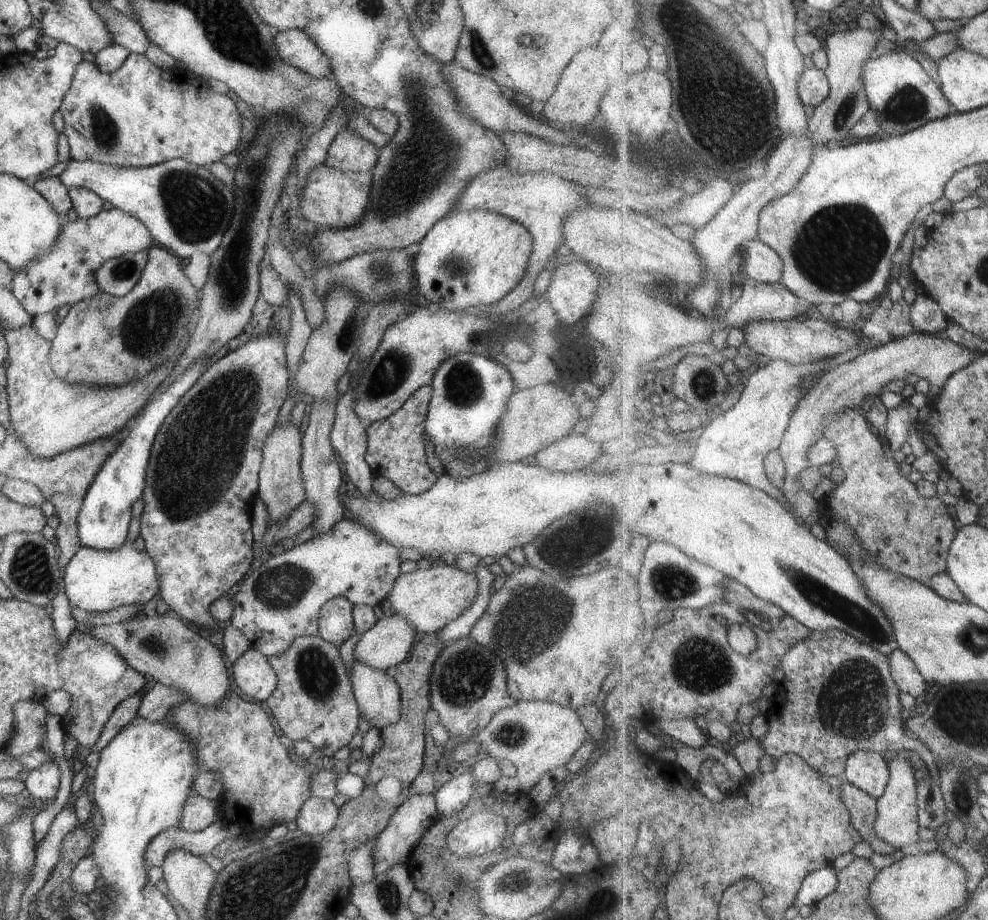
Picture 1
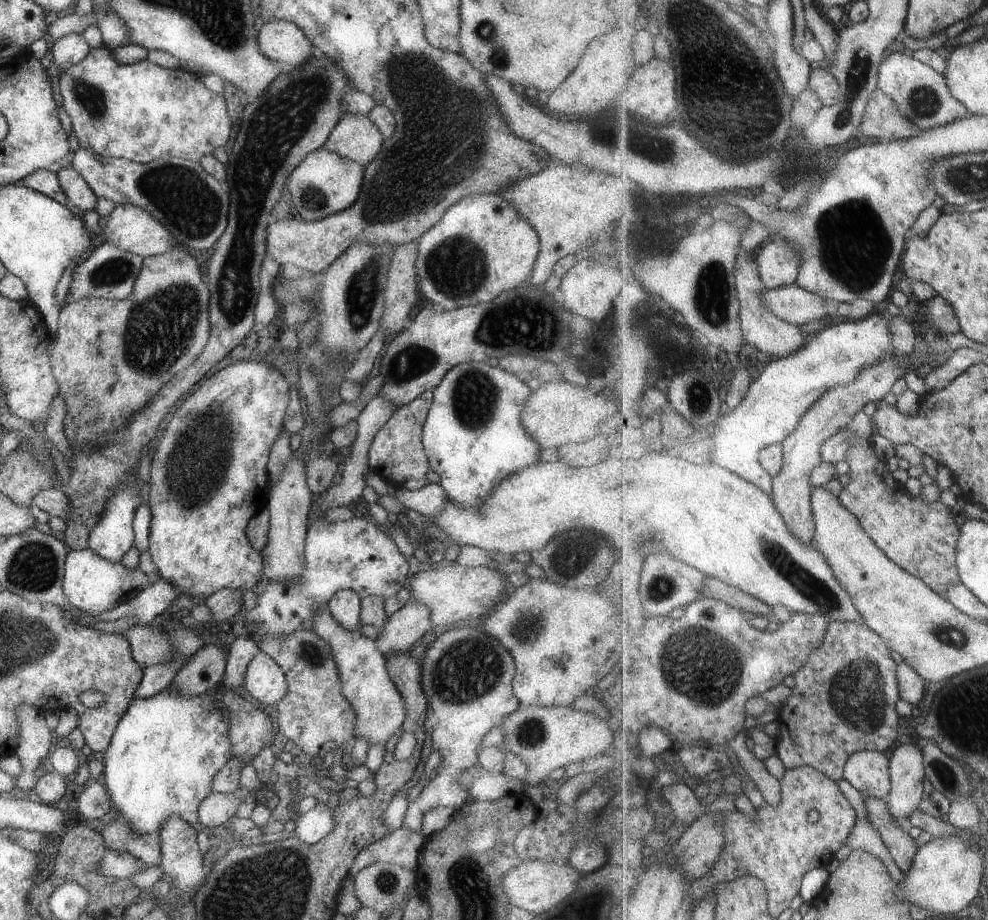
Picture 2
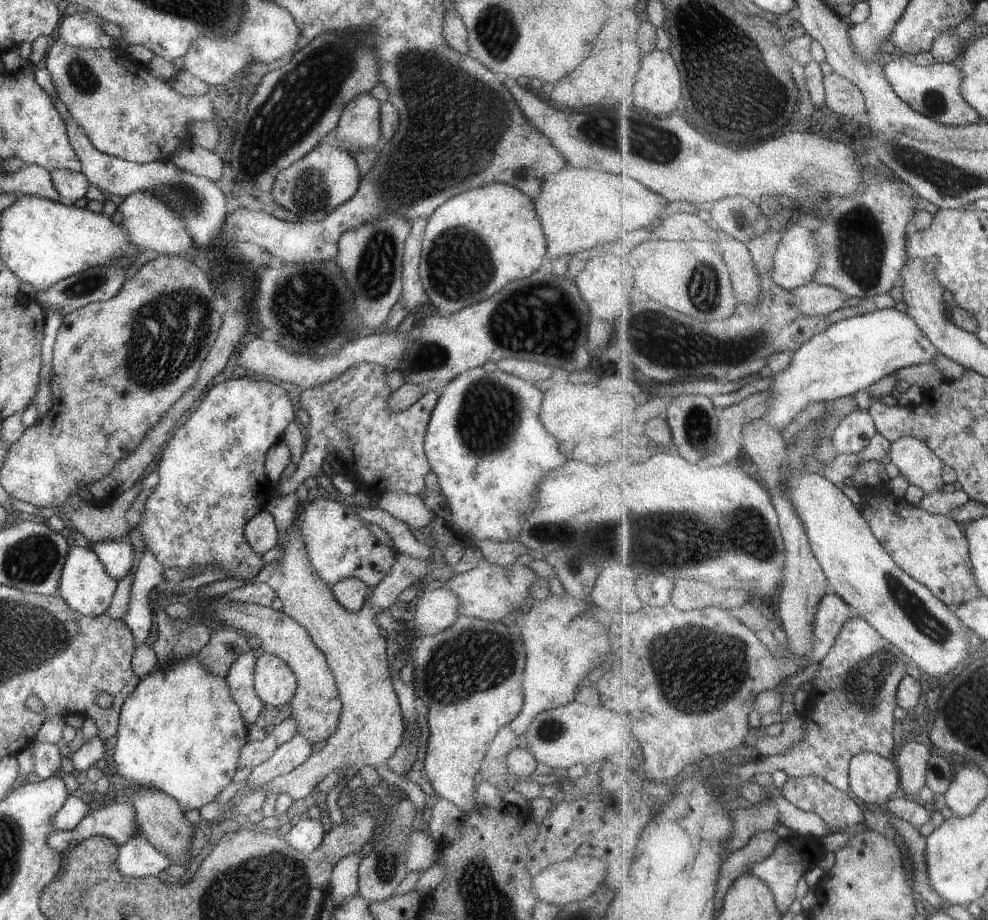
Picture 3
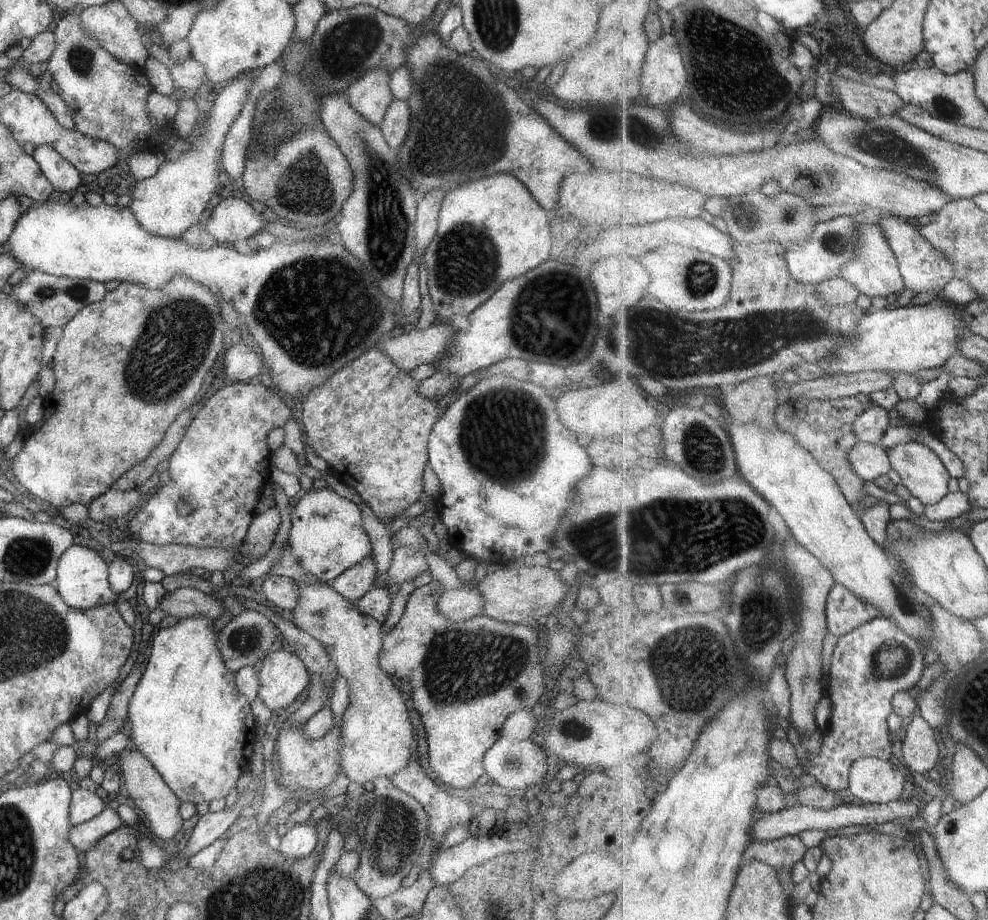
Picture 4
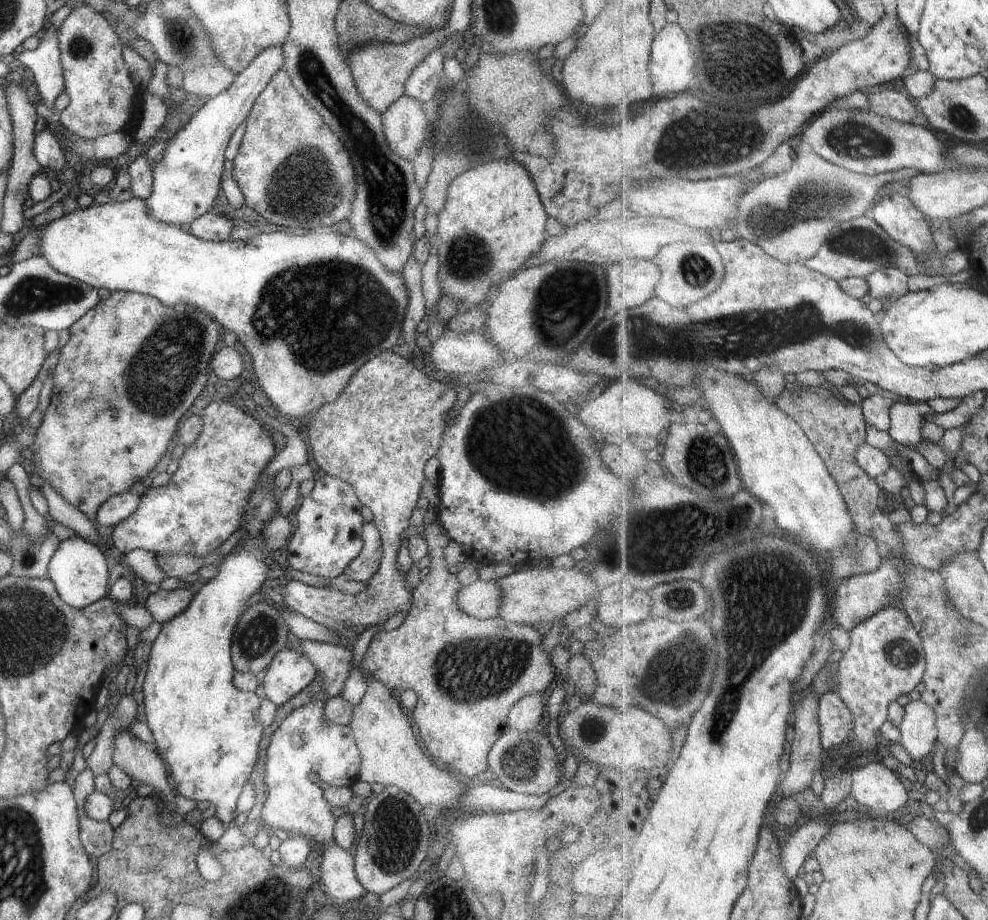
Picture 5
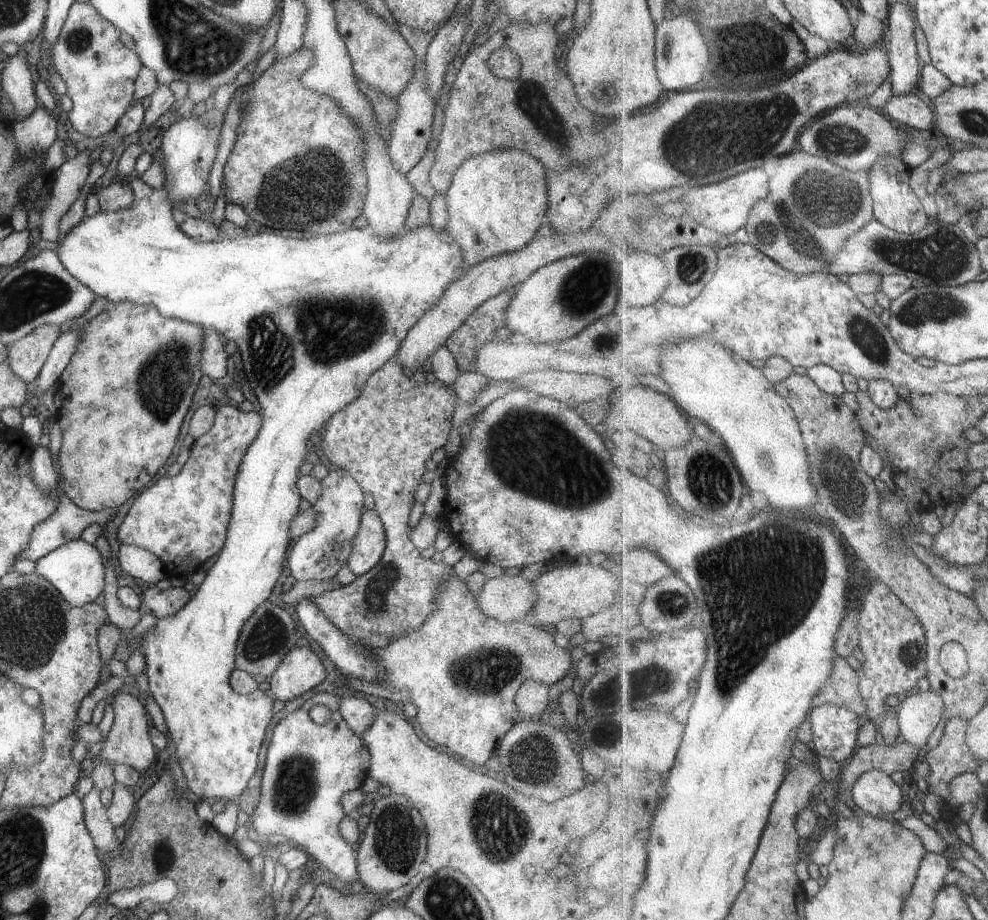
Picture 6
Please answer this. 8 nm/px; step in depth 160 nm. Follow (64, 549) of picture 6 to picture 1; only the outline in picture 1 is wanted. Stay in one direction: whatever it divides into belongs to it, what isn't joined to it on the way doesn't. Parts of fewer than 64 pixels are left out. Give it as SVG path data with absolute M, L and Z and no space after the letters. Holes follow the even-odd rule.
M127 542L113 550L80 546L62 568L61 577L70 606L86 613L107 612L121 605L143 605L158 592L159 577L153 560Z

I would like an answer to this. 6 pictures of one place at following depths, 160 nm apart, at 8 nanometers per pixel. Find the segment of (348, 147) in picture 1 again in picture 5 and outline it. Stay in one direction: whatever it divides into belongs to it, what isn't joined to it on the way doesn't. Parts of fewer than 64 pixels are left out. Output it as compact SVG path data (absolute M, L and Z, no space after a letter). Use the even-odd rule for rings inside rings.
M444 26L439 30L422 32L419 36L406 40L404 43L388 43L387 41L373 41L358 49L348 52L347 63L355 88L360 97L373 110L381 114L392 102L404 94L404 82L413 67L421 62L425 55L442 43L450 33L444 31Z

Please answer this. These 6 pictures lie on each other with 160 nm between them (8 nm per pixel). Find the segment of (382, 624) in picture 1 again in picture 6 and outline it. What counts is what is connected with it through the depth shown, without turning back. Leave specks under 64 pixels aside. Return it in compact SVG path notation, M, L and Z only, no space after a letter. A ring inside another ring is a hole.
M520 575L487 579L475 596L483 614L506 623L523 620L536 600L534 586Z

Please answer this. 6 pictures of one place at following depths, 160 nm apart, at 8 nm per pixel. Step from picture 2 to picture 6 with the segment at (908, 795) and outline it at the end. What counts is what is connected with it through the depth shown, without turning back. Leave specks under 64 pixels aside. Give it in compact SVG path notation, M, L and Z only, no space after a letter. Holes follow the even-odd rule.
M929 688L906 697L899 705L898 712L900 734L905 742L923 748L927 746L935 728L941 724L944 702L939 694Z

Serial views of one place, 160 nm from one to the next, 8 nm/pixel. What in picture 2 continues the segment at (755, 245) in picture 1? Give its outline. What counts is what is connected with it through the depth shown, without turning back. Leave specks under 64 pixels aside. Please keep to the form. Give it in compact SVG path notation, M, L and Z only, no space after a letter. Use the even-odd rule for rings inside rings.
M773 240L771 244L763 245L757 256L759 274L768 289L776 289L792 285L798 279L802 256L785 246L777 246Z

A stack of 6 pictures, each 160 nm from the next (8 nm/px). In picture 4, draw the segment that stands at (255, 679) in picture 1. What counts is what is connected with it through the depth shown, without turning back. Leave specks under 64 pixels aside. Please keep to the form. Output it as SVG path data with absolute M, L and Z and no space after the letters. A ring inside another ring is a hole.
M277 646L261 662L256 696L269 710L286 708L309 683L303 661L287 647Z

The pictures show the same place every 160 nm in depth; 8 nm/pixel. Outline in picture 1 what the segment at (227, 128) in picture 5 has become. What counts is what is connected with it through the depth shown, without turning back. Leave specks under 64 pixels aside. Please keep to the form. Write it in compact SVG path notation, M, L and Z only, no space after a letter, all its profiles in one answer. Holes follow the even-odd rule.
M115 207L101 210L95 216L62 224L61 232L50 250L42 251L15 271L9 289L23 310L32 317L52 312L65 304L71 306L98 291L94 274L103 261L123 253L147 250L151 244L154 243L150 232L137 218Z

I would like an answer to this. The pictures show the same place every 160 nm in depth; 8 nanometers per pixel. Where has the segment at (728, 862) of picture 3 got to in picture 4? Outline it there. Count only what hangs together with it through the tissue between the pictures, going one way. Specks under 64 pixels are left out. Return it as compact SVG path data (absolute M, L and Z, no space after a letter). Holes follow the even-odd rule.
M799 836L783 837L774 841L753 840L749 850L745 851L745 864L748 860L757 859L770 864L775 870L784 869L791 874L793 866L801 862L807 854L807 846Z

